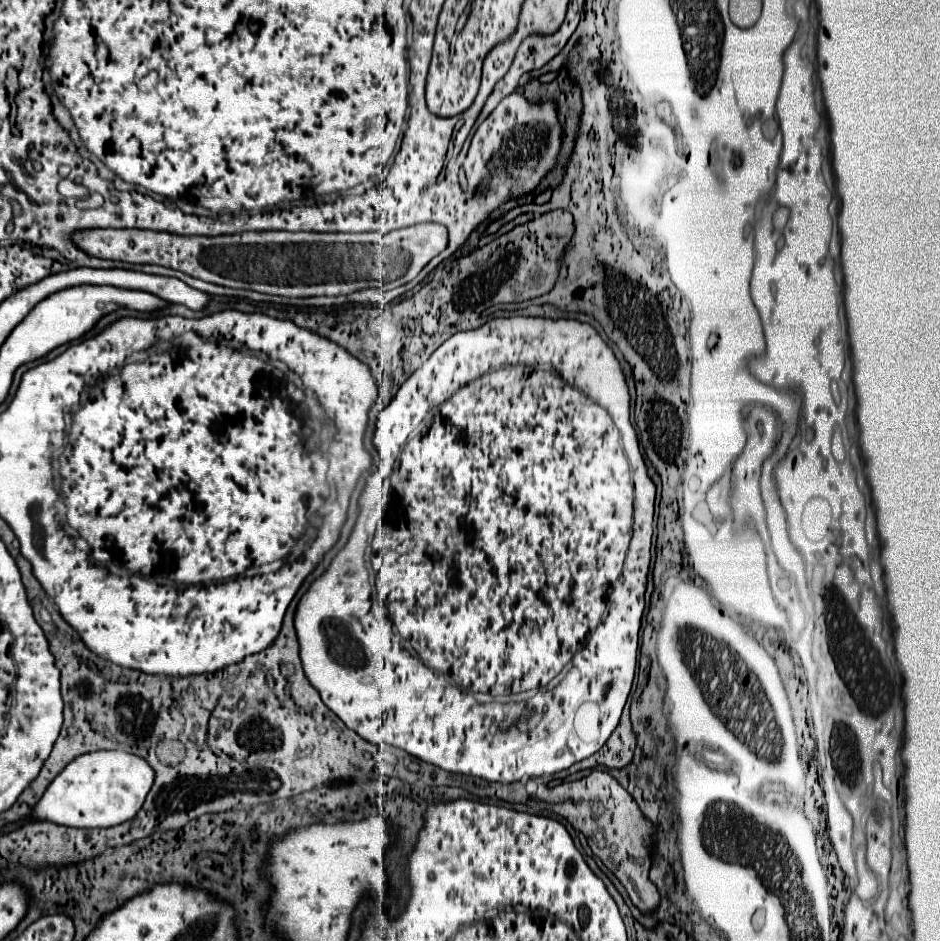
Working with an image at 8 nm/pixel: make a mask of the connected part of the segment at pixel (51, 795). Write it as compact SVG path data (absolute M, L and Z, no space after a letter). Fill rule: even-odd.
M123 751L87 753L61 771L47 787L41 803L33 809L33 819L53 821L67 827L111 827L135 817L153 785L153 769L137 755Z

